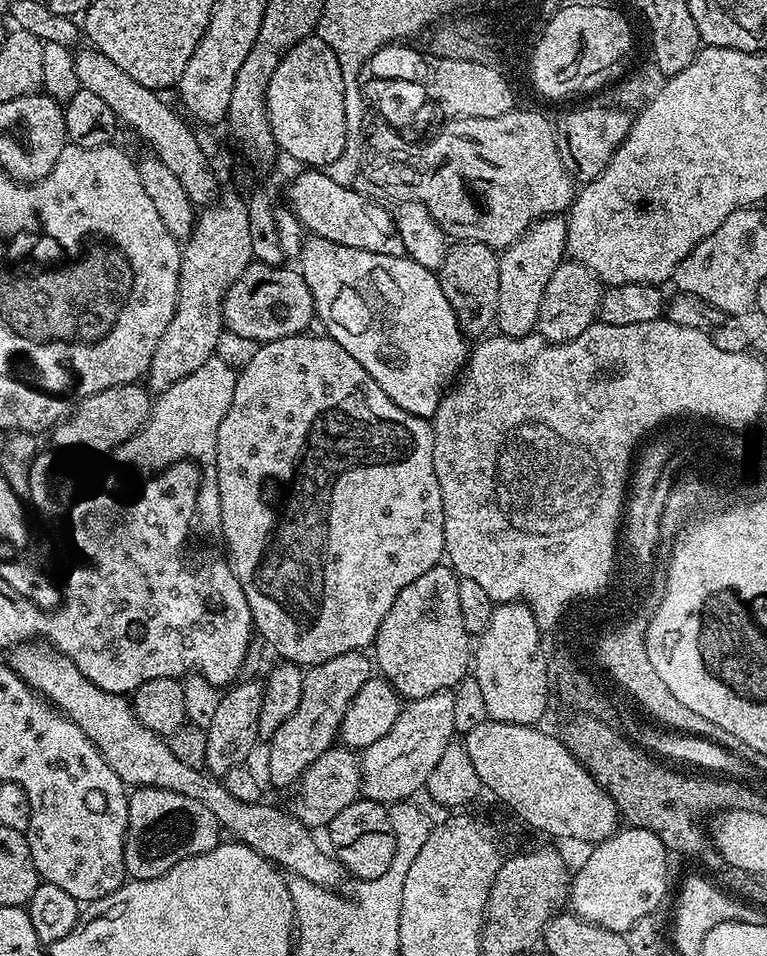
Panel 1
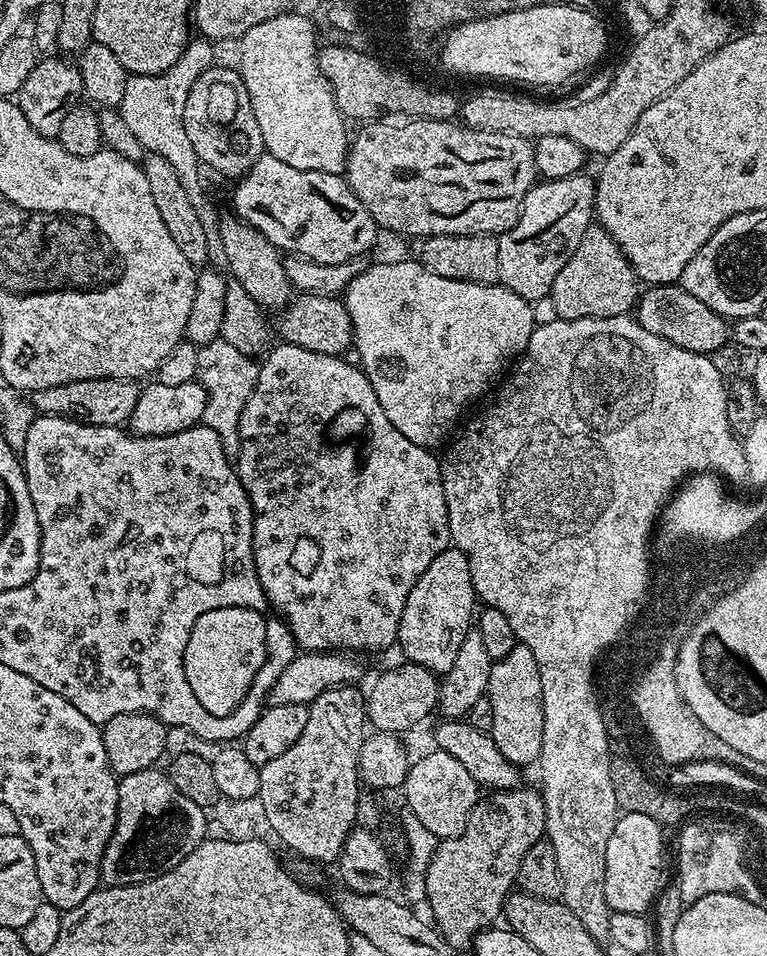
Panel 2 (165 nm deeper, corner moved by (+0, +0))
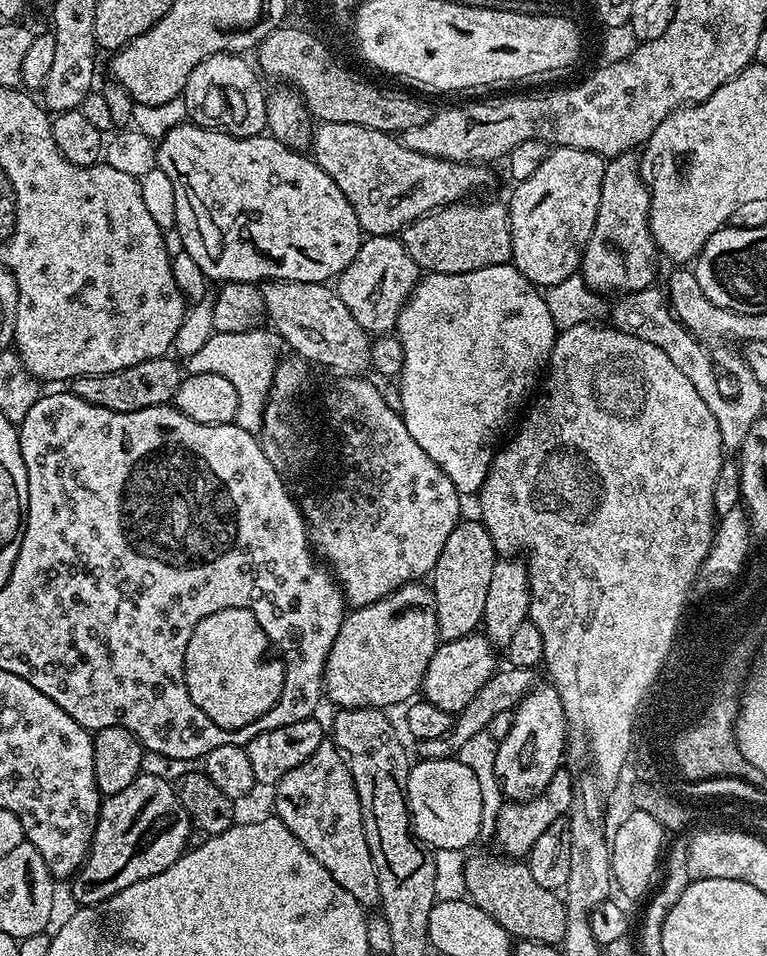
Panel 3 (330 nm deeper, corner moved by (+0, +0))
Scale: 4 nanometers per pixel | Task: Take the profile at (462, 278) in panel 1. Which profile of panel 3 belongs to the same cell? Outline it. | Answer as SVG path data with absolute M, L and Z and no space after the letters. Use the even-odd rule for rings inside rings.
M492 200L489 204L457 202L445 204L422 218L413 220L402 233L404 249L425 273L466 274L486 266L502 266L512 259L512 227L508 204Z

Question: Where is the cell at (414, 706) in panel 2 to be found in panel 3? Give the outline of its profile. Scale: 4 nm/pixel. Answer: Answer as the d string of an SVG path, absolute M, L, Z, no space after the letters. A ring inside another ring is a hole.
M483 634L443 641L437 646L434 658L426 668L423 699L438 706L438 710L459 714L474 698L474 694L478 694L478 690L482 690L482 686L486 686L486 682L498 671L496 652L497 649Z

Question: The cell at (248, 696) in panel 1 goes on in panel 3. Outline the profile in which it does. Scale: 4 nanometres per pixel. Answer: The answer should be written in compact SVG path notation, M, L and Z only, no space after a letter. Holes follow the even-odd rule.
M420 582L403 584L398 590L386 594L386 598L361 608L352 608L345 615L338 630L338 638L334 638L334 646L330 646L330 654L326 658L324 696L332 699L337 704L335 707L340 710L346 708L389 710L388 708L394 707L395 704L407 705L423 689L426 668L430 666L430 660L434 658L440 643L442 641L431 587Z

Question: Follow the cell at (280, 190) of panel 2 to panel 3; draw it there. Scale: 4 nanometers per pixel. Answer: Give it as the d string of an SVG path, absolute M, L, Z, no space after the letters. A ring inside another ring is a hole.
M183 122L174 126L158 140L155 147L156 168L164 171L164 176L168 179L169 186L172 187L172 204L176 207L176 228L180 231L179 247L194 258L209 281L233 280L234 282L256 284L270 280L293 280L294 282L322 284L335 281L340 272L346 270L346 266L350 266L350 262L354 262L362 243L362 229L354 214L354 206L350 206L350 202L346 202L346 194L342 194L342 190L338 190L338 186L334 186L330 174L323 172L311 155L284 145L271 134L242 138L225 132L216 132L212 128L203 128L191 122Z

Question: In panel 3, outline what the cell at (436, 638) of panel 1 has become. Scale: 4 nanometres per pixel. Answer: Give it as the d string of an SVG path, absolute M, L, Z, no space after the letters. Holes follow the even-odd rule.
M461 519L454 530L450 530L450 538L446 538L446 546L442 546L442 554L438 554L438 562L430 573L441 641L466 638L483 625L486 594L490 591L490 577L497 559L494 542L479 519Z

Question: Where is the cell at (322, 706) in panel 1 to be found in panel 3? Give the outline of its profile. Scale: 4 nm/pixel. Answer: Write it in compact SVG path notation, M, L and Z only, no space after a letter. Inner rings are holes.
M326 742L302 762L302 766L294 766L290 774L286 774L274 785L276 792L276 809L274 815L281 820L326 866L330 878L346 890L346 894L354 894L365 909L372 910L379 905L378 874L374 870L374 862L370 858L370 846L366 842L366 830L362 818L362 806L358 802L358 790L354 786L354 778L348 769L348 761L344 753L331 742Z

